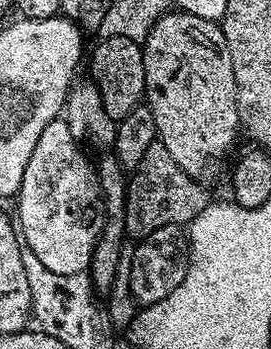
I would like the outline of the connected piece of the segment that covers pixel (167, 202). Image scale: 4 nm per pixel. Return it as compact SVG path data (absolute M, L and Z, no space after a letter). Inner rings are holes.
M155 140L147 152L143 152L143 160L132 167L125 188L125 233L130 239L146 238L164 226L184 227L195 220L199 212L209 205L211 195L201 187L202 183L183 172L175 160L167 152L167 148Z

